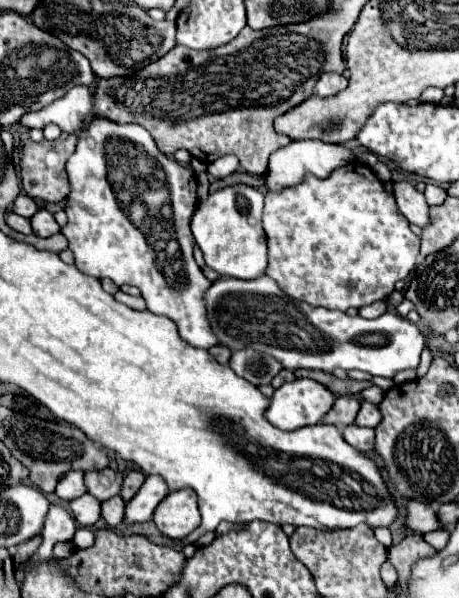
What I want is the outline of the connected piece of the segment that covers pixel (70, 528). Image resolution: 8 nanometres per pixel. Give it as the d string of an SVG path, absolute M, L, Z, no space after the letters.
M51 506L47 520L45 520L45 528L41 532L43 542L37 548L37 552L31 556L31 562L37 564L43 560L49 560L53 544L55 542L69 542L73 538L75 530L77 530L77 524L75 524L73 516L61 506Z

